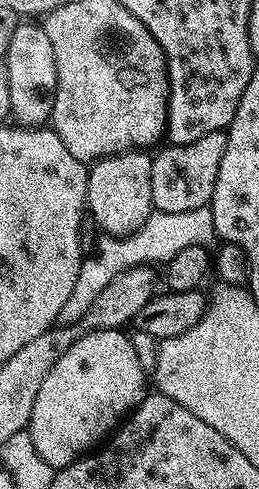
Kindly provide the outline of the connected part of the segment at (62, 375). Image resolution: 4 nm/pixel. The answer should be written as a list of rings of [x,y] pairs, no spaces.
[[[123,329],[92,330],[91,333],[82,335],[77,342],[70,344],[70,348],[66,348],[66,352],[62,352],[62,356],[58,356],[58,364],[54,364],[54,368],[50,368],[46,380],[42,380],[42,388],[38,388],[38,396],[34,396],[34,408],[30,412],[30,420],[26,429],[28,435],[34,440],[34,448],[38,448],[38,456],[42,456],[42,460],[46,460],[46,464],[50,464],[53,468],[68,466],[77,458],[89,453],[97,444],[103,443],[127,419],[128,415],[139,406],[140,401],[144,398],[146,393],[146,387],[144,387],[146,372],[142,368],[142,364],[138,364],[138,355],[134,353],[134,344],[131,337],[124,333]]]

